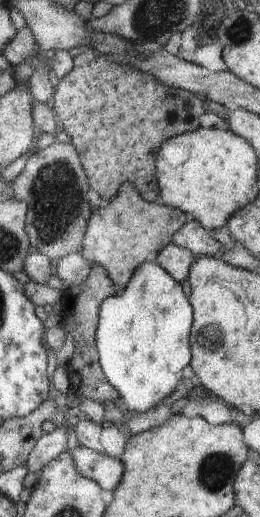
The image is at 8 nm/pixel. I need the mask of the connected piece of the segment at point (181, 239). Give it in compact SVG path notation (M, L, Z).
M190 219L171 236L170 242L182 249L189 250L195 257L203 255L211 257L220 247L207 231L199 226L197 221Z

